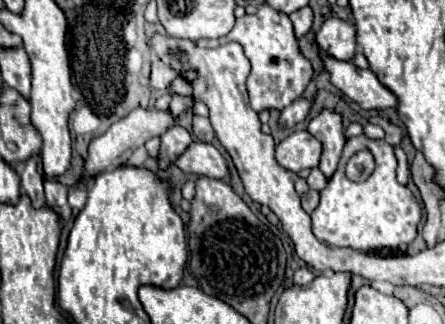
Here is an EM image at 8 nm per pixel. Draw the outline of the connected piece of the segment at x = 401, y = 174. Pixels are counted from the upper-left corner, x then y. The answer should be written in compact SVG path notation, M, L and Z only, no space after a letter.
M396 146L394 148L394 153L398 161L397 179L401 184L407 186L409 176L409 163L407 160L407 156L400 146Z

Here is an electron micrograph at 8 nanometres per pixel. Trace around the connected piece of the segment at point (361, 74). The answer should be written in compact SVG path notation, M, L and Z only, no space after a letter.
M321 54L331 82L363 110L387 110L397 108L397 96L385 88L371 70L359 70L351 62L335 60Z

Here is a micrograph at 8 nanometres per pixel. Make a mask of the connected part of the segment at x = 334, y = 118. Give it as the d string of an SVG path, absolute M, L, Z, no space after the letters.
M323 108L315 118L311 118L307 132L313 134L317 140L321 140L323 152L321 152L319 168L327 178L331 178L331 174L337 170L337 162L345 144L341 114L335 110Z

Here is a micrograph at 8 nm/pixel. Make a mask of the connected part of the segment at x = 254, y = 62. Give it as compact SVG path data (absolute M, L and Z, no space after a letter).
M269 4L259 6L257 14L253 16L245 14L243 18L237 18L233 30L227 36L217 38L217 40L201 40L199 46L213 48L227 42L239 42L245 50L245 56L251 62L251 76L247 78L247 92L249 92L251 108L255 112L261 112L263 108L283 110L295 98L301 96L301 92L305 90L305 86L309 84L313 76L313 68L309 66L307 58L303 58L297 48L297 40L295 40L293 24L289 16L269 8Z

